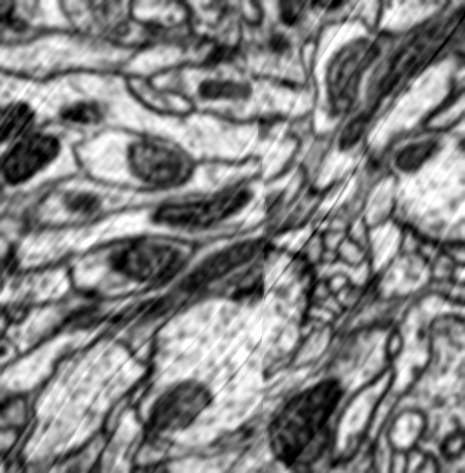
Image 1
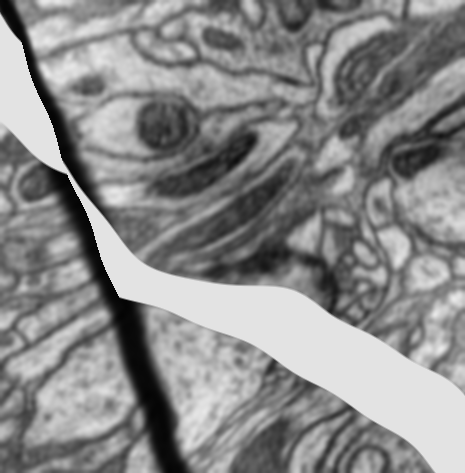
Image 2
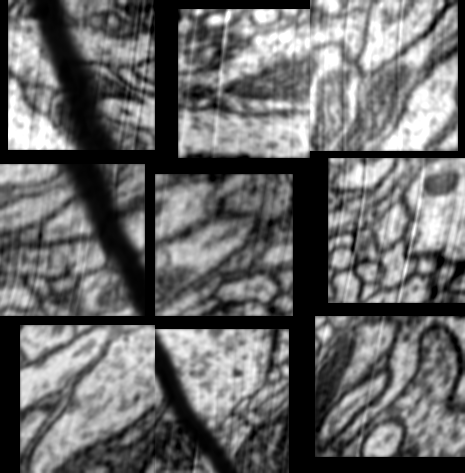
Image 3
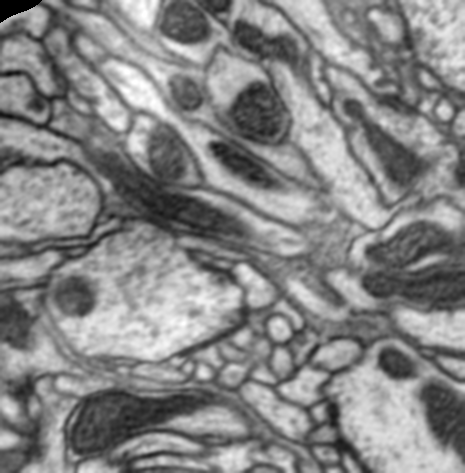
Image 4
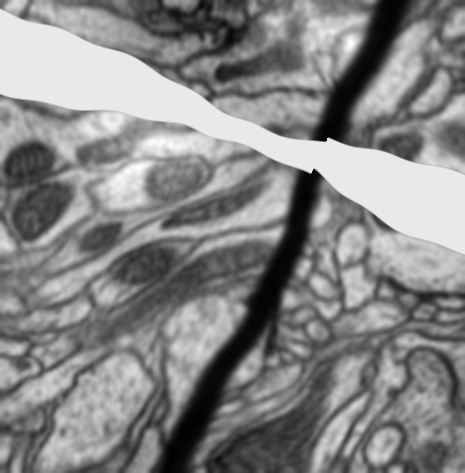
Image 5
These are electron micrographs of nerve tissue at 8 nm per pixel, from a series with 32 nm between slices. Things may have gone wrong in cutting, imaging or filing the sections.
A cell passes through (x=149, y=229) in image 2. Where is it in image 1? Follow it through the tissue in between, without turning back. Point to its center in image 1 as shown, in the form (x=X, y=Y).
(x=126, y=268)

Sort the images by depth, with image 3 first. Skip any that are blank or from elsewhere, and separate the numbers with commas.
3, 4, 5, 1, 2

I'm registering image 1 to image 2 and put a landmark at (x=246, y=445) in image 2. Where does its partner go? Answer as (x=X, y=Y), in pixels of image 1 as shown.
(x=288, y=402)

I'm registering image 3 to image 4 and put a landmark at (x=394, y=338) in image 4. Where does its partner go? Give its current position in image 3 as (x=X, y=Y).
(x=420, y=168)

